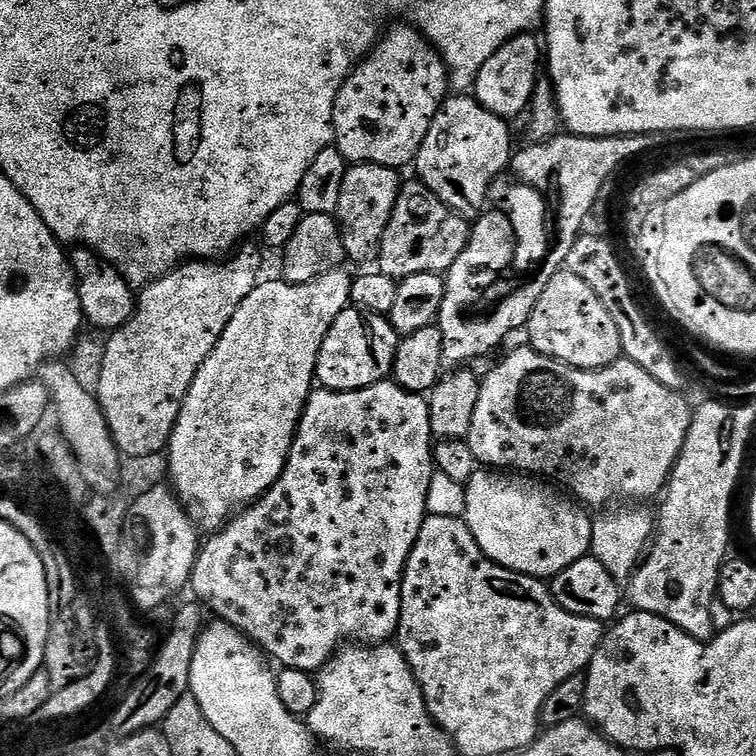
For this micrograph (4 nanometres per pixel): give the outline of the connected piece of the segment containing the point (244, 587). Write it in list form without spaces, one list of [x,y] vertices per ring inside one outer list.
[[[389,378],[353,392],[335,392],[329,388],[317,387],[308,398],[308,405],[304,408],[288,461],[278,482],[274,482],[265,496],[237,511],[220,531],[211,533],[203,541],[190,581],[190,592],[197,596],[193,597],[201,605],[209,609],[212,607],[223,623],[233,624],[273,661],[276,659],[277,665],[285,668],[316,674],[349,642],[371,646],[391,641],[400,627],[400,591],[404,567],[422,530],[424,517],[429,515],[428,491],[434,471],[433,447],[428,400],[421,393],[406,391],[395,379]]]

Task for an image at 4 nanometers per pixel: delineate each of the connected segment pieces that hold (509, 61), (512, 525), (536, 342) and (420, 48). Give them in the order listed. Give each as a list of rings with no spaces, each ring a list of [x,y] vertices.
[[[531,31],[521,32],[514,39],[506,41],[497,52],[490,54],[490,58],[486,58],[486,66],[478,70],[474,85],[476,101],[490,110],[490,114],[498,114],[509,122],[515,121],[515,116],[523,117],[529,111],[536,81],[542,72],[542,44],[532,35]]]
[[[478,470],[471,476],[466,485],[466,519],[478,546],[482,546],[484,553],[495,564],[527,576],[551,578],[591,553],[593,517],[588,517],[583,512],[585,509],[575,499],[567,495],[559,496],[555,490],[551,483],[528,474]]]
[[[567,270],[556,272],[546,290],[542,290],[542,298],[538,298],[528,319],[527,332],[527,343],[538,354],[546,354],[563,364],[591,372],[621,359],[624,351],[618,326],[614,326],[614,318],[610,318],[598,294],[594,294],[578,274]]]
[[[400,22],[397,28],[379,37],[378,43],[359,64],[340,88],[338,98],[334,102],[334,118],[332,125],[336,131],[334,146],[344,155],[349,165],[377,164],[397,170],[415,161],[418,150],[426,138],[426,130],[430,130],[430,122],[434,122],[434,114],[438,114],[450,92],[448,68],[439,52],[419,30]]]

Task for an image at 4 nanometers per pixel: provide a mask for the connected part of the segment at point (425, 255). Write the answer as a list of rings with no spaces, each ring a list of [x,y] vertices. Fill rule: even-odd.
[[[405,183],[398,194],[394,214],[382,234],[378,253],[378,271],[399,282],[410,278],[410,274],[446,274],[458,254],[466,250],[470,239],[470,224],[465,217],[456,213],[438,194],[434,194],[425,184]]]

